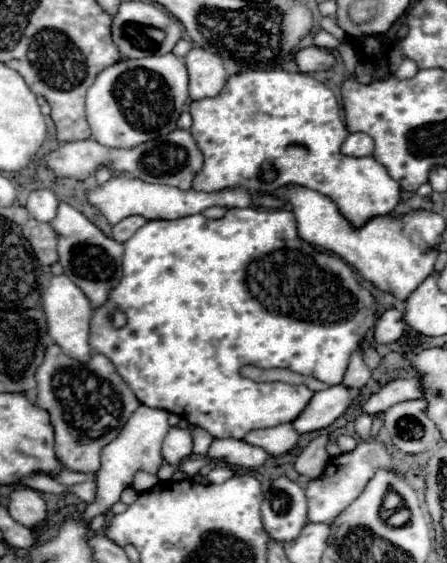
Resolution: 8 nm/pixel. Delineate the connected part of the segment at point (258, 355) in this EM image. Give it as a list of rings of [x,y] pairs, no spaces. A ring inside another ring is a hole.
[[[249,206],[249,208],[231,208],[227,214],[219,220],[209,220],[203,214],[193,214],[179,220],[149,220],[145,222],[125,244],[125,256],[123,256],[123,278],[121,282],[109,292],[109,298],[103,306],[99,306],[91,320],[91,348],[97,354],[109,356],[113,360],[119,376],[129,384],[137,400],[149,408],[161,408],[167,412],[173,412],[185,420],[189,420],[195,426],[205,428],[213,438],[243,438],[247,432],[257,428],[271,428],[277,424],[293,422],[307,402],[311,400],[313,392],[307,386],[291,386],[285,382],[253,382],[239,374],[243,366],[257,366],[257,368],[289,368],[299,374],[313,376],[317,380],[327,382],[329,386],[335,386],[343,380],[345,368],[349,364],[349,356],[361,346],[365,334],[375,326],[377,320],[377,300],[373,294],[363,288],[351,266],[341,260],[335,254],[321,252],[315,246],[303,242],[297,236],[297,226],[293,212],[287,208],[261,208],[261,206]],[[121,310],[127,318],[127,324],[123,328],[113,326],[113,312]]]

